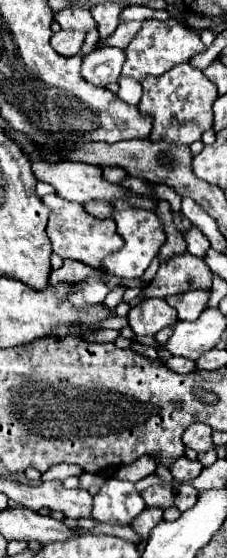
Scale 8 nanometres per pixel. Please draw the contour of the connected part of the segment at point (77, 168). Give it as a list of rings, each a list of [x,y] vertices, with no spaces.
[[[33,161],[33,175],[37,181],[53,185],[55,193],[67,201],[87,203],[91,199],[101,199],[111,203],[113,197],[129,199],[127,191],[101,179],[101,169],[87,165],[87,163],[45,163]]]

